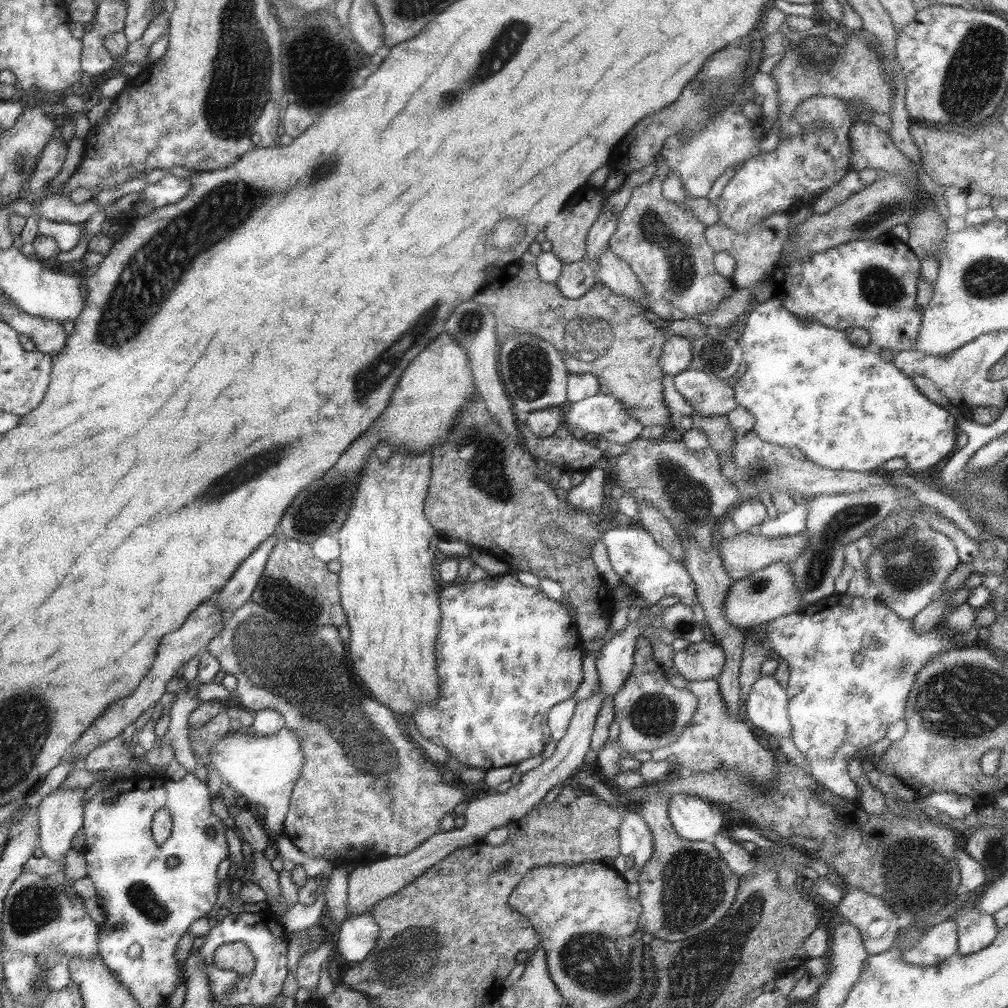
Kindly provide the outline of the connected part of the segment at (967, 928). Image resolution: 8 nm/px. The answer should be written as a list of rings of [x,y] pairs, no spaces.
[[[959,908],[952,914],[958,932],[957,952],[963,956],[973,954],[991,944],[998,929],[990,914],[980,913],[975,909]]]

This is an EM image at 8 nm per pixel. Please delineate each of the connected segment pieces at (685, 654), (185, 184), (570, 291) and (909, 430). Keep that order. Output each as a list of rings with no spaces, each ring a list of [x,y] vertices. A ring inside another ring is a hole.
[[[702,640],[674,652],[672,658],[673,668],[688,682],[715,679],[723,663],[721,648]]]
[[[166,174],[160,181],[149,183],[142,190],[138,204],[145,202],[145,205],[150,205],[153,209],[175,204],[188,194],[190,186],[191,183],[187,178],[177,178]]]
[[[586,261],[564,263],[554,282],[557,290],[568,299],[576,299],[594,285],[592,266]]]
[[[770,298],[763,303],[757,303],[747,318],[745,319],[743,332],[737,339],[742,348],[742,362],[745,368],[743,376],[731,387],[736,400],[736,406],[744,408],[754,418],[752,433],[759,440],[774,444],[775,446],[784,446],[785,448],[796,448],[801,454],[821,468],[829,468],[837,471],[865,472],[878,470],[883,461],[892,458],[901,458],[905,461],[905,470],[910,473],[923,472],[931,466],[937,464],[942,458],[950,456],[956,449],[955,439],[958,434],[956,420],[949,414],[945,408],[933,403],[927,399],[915,385],[913,381],[905,374],[901,373],[892,362],[885,362],[880,357],[880,349],[871,347],[869,344],[863,348],[853,346],[852,342],[847,340],[847,335],[843,330],[827,328],[823,324],[809,321],[795,316],[782,305],[781,300]]]

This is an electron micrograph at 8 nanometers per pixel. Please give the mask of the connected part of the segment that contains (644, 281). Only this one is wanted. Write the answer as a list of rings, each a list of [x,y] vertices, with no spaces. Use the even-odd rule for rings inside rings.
[[[657,159],[658,168],[655,173],[655,177],[650,179],[645,183],[641,183],[638,186],[632,188],[630,192],[629,200],[623,208],[623,211],[616,218],[616,227],[612,232],[609,240],[609,249],[611,254],[614,254],[619,260],[622,260],[627,264],[627,266],[631,269],[634,276],[637,277],[637,280],[641,283],[641,286],[644,288],[644,298],[640,300],[641,306],[645,308],[645,310],[651,311],[655,316],[661,317],[664,321],[667,320],[683,320],[692,318],[692,316],[696,316],[697,314],[703,314],[704,312],[712,312],[717,308],[717,305],[728,296],[731,296],[731,293],[734,291],[735,286],[732,283],[732,280],[729,276],[721,276],[715,272],[712,258],[714,252],[712,248],[707,244],[705,240],[705,230],[706,228],[700,223],[700,220],[697,220],[693,217],[692,212],[685,208],[683,204],[676,203],[674,201],[670,201],[665,199],[661,195],[661,181],[665,177],[668,170],[666,170],[666,166],[664,166],[664,162],[662,160]]]

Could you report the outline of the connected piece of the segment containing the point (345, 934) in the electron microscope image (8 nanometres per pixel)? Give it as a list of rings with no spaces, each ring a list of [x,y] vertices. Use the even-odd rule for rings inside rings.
[[[367,913],[347,917],[339,926],[333,950],[345,962],[360,963],[375,944],[377,923]]]

